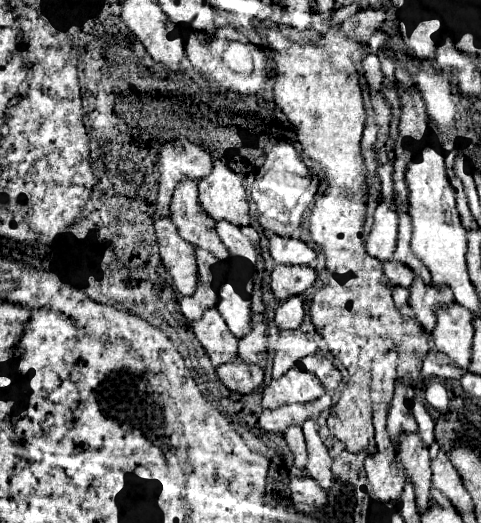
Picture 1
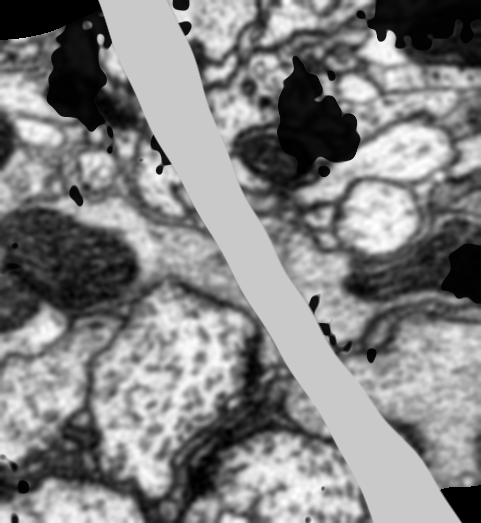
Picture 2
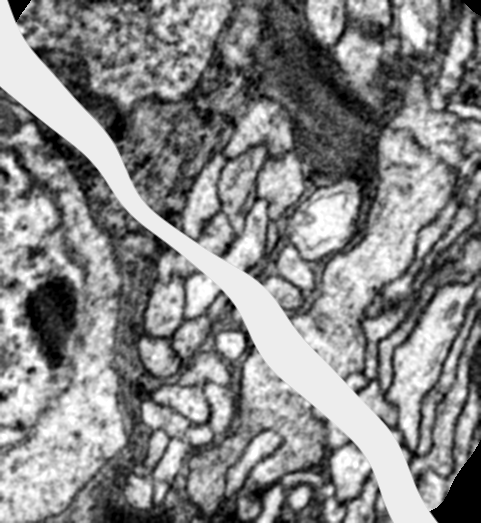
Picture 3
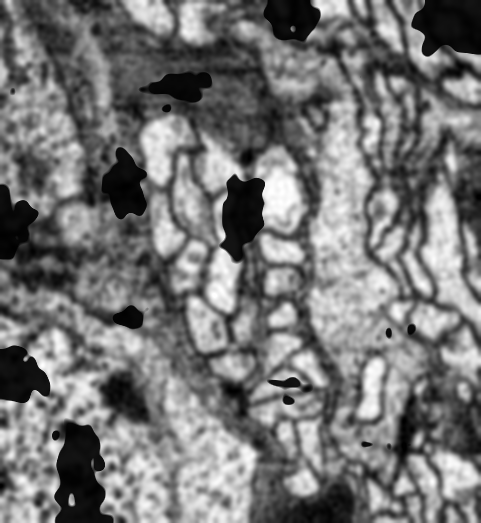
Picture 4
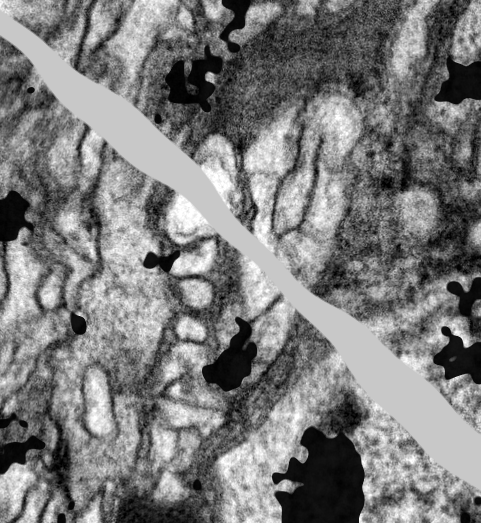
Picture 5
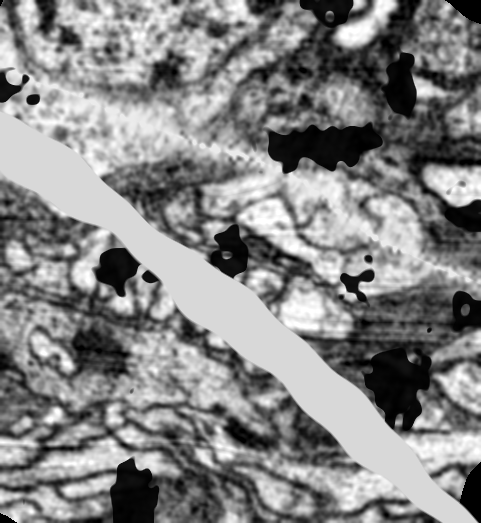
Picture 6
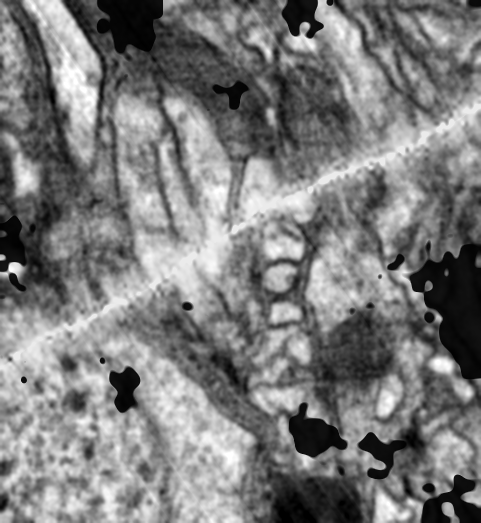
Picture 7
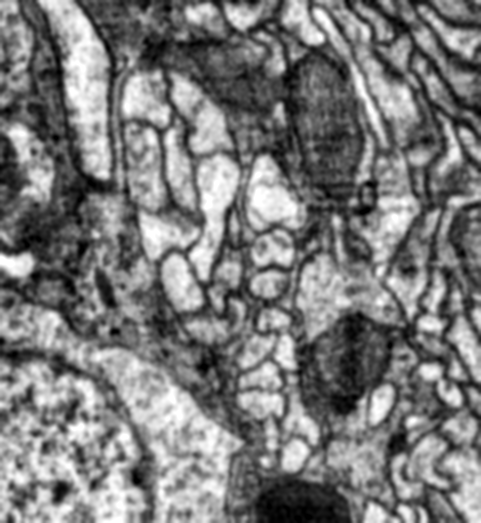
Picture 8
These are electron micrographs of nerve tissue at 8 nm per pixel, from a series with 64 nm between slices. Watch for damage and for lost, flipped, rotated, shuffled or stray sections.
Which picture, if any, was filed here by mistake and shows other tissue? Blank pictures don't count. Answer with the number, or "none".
2

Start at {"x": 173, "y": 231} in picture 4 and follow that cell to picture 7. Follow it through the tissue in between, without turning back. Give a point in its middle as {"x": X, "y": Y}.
{"x": 142, "y": 202}

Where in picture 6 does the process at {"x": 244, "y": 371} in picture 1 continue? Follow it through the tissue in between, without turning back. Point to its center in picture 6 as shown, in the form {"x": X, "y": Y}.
{"x": 180, "y": 219}

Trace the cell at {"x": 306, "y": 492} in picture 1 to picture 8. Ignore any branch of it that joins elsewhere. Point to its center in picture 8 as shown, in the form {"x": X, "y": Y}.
{"x": 295, "y": 453}

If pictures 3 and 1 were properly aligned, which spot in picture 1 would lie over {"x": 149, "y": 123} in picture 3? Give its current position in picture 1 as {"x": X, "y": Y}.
{"x": 79, "y": 227}

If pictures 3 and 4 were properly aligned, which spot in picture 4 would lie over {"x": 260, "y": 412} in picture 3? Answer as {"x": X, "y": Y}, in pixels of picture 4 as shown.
{"x": 352, "y": 349}

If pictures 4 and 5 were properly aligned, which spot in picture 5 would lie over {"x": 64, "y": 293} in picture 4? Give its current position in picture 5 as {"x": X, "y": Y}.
{"x": 432, "y": 275}

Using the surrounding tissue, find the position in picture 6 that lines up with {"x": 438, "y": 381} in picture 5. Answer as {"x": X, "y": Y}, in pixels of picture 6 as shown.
{"x": 196, "y": 18}

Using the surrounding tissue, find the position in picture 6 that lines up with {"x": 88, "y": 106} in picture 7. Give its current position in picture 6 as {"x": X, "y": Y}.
{"x": 444, "y": 190}

